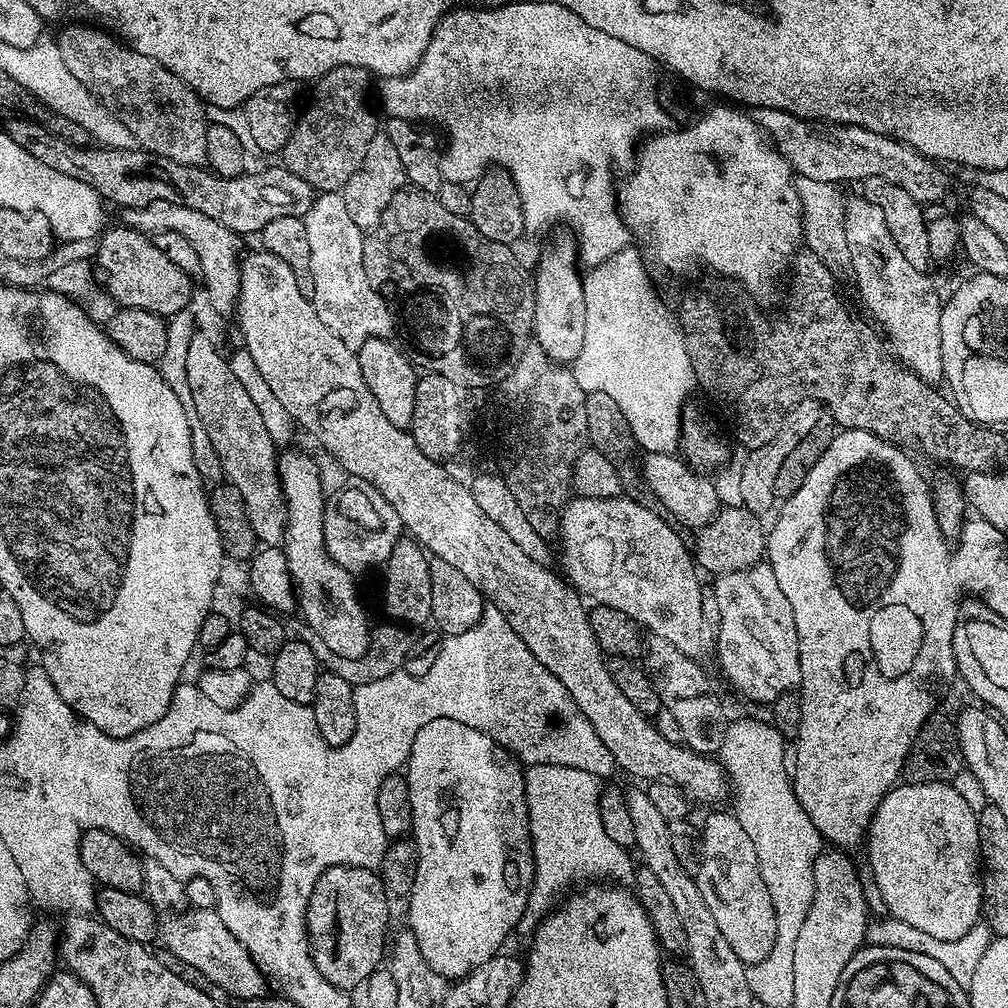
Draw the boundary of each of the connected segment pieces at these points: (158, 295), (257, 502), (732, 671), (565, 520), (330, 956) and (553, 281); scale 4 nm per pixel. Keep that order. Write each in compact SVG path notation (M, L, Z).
M127 226L119 227L109 227L99 237L100 249L94 259L99 275L100 272L104 275L102 284L106 292L108 287L107 295L113 301L116 299L115 303L121 308L150 310L165 318L185 311L192 300L193 277L190 273L182 270L182 266L174 266L174 262L170 262L170 258L166 258L166 254L154 246L149 233Z
M197 331L188 342L186 350L186 378L192 391L190 397L194 416L200 419L203 435L210 438L214 450L222 462L224 480L233 484L242 494L242 502L246 502L246 518L250 518L250 526L257 541L264 546L276 546L284 539L286 527L286 505L282 495L282 476L278 471L278 445L273 440L270 430L266 430L266 422L262 422L262 414L258 414L258 406L254 406L254 398L246 394L246 386L238 382L232 373L232 365L216 349L216 344L206 333Z
M767 562L717 576L714 587L720 615L720 627L714 632L714 656L716 652L725 678L742 695L764 706L771 705L778 694L793 691L800 683L794 610L790 610L790 602Z
M624 494L605 500L582 495L569 499L560 513L558 529L563 575L581 597L622 610L622 614L635 620L641 629L649 628L651 635L670 642L670 646L682 650L682 654L694 661L703 661L703 656L710 652L710 629L702 618L702 581L698 565L689 545L687 548L683 538L675 532L677 529L659 511L651 512L640 502Z
M339 864L320 875L306 910L308 951L312 953L318 974L322 974L330 986L359 989L379 969L376 967L383 956L385 959L386 941L390 936L388 901L389 892L381 877L371 868Z
M562 238L554 244L545 246L544 253L540 256L540 265L536 268L536 280L534 276L534 291L536 293L536 323L534 325L535 343L546 353L546 355L548 355L549 360L565 366L571 365L572 361L578 358L578 350L582 350L582 334L586 334L586 298L584 297L584 281L581 273L576 273L576 268L578 269L577 243L573 239L570 241L566 238Z

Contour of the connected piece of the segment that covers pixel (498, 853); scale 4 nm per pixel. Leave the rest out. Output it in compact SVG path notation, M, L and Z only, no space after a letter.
M435 720L426 722L412 743L406 765L406 779L410 790L412 807L411 839L416 847L416 873L413 875L412 892L406 897L408 903L407 927L422 950L422 958L439 976L445 978L463 978L482 966L486 960L501 951L500 944L508 940L508 928L515 929L524 916L526 897L532 889L532 842L526 838L526 813L524 811L524 768L518 766L509 753L493 744L489 736L483 736L477 728L462 726L462 722L453 720Z

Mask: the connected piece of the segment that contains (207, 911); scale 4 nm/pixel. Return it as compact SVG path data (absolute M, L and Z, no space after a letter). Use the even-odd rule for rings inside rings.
M192 908L168 916L159 921L158 924L158 940L162 948L174 954L177 958L188 962L190 966L194 966L197 970L202 970L204 977L210 982L214 982L221 990L221 993L237 996L241 1002L254 1000L265 995L266 985L265 977L259 968L256 967L252 960L252 955L246 950L246 946L242 946L242 942L238 942L234 938L234 934L228 929L227 923L220 919L220 913L211 908Z

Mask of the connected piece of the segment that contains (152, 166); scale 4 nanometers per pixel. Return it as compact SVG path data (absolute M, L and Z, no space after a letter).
M16 119L20 120L10 121L6 125L6 131L18 146L22 146L31 157L36 158L43 165L50 166L51 169L60 174L66 174L67 177L86 182L105 201L111 205L112 203L120 204L121 209L140 208L148 203L172 200L178 206L189 207L192 210L198 210L199 213L206 214L209 218L214 218L215 221L222 223L223 226L236 233L252 232L252 234L258 234L266 226L266 222L270 222L274 218L303 218L312 208L314 189L310 186L310 182L302 182L302 178L298 178L298 174L294 174L289 168L283 166L264 168L261 172L248 170L245 171L244 175L228 180L224 176L217 176L207 167L174 162L170 158L162 158L153 152L146 152L139 146L130 150L71 144L66 142L64 138L58 138L58 134L46 130L40 124L35 124L33 120Z

